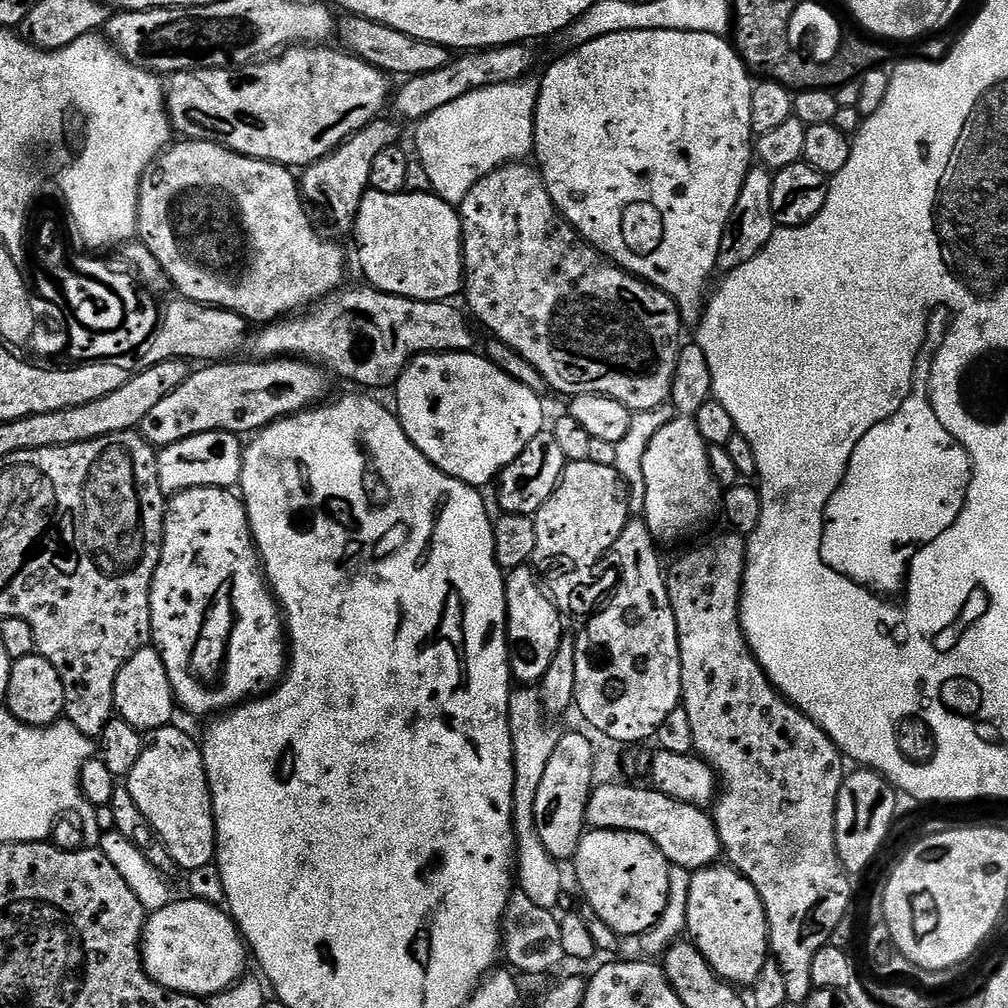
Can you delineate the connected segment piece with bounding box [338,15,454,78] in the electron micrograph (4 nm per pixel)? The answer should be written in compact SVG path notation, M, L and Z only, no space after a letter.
M349 15L344 21L339 21L338 36L344 39L343 47L349 53L355 54L368 64L372 64L389 77L407 78L418 74L430 74L434 70L442 70L454 58L449 49L441 44L426 42L414 38L410 34L402 34L385 24L375 24L365 16Z

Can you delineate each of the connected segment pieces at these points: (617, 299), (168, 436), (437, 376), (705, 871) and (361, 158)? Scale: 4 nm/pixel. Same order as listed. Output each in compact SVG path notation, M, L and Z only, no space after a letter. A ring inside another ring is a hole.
M513 162L504 164L498 170L494 170L458 206L460 214L460 225L462 226L462 238L464 239L464 286L462 289L463 299L468 299L467 311L473 317L477 316L486 327L492 331L491 335L497 340L501 340L510 350L514 350L538 374L544 379L545 385L549 389L561 392L565 398L581 396L582 394L598 394L599 396L609 396L614 398L614 402L622 402L633 414L665 407L669 403L671 386L674 382L676 363L682 347L680 340L680 327L682 321L680 312L676 309L676 303L668 297L665 292L660 292L651 284L644 283L638 276L625 272L622 268L617 268L611 260L605 258L597 252L563 216L556 208L556 203L550 198L550 194L544 185L539 171L535 167L527 168L527 163Z
M281 358L261 360L252 364L212 362L193 371L140 424L141 436L157 449L182 442L203 432L234 432L255 434L278 419L293 416L306 408L319 405L325 399L325 369L307 360Z
M475 351L427 352L425 356L413 358L394 385L394 411L402 430L406 430L406 438L426 454L435 468L480 490L483 484L491 485L534 437L545 431L546 420L544 424L541 393L522 386L522 382L514 382L514 378L494 366L487 355L476 355Z
M709 866L691 873L686 932L717 976L733 986L750 986L770 959L766 910L758 890L741 872L731 866L720 867Z
M377 118L370 121L349 140L337 146L329 156L323 156L320 160L315 160L313 164L307 165L302 172L304 177L302 175L299 177L301 197L313 209L316 207L326 219L340 224L344 232L353 231L360 200L365 192L369 191L370 165L374 163L374 157L390 145L401 143L399 128L401 125L395 119L392 119L393 121L384 119Z

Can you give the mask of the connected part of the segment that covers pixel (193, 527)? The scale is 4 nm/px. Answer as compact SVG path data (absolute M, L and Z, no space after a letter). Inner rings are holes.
M191 488L171 497L164 510L164 534L160 542L160 561L152 575L152 593L150 594L150 622L152 623L152 644L166 666L172 694L181 709L192 716L215 717L238 704L245 703L261 694L267 694L280 683L289 658L286 651L286 624L282 619L282 609L265 577L262 575L260 557L256 545L252 542L252 531L248 525L248 515L244 501L239 495L226 488Z

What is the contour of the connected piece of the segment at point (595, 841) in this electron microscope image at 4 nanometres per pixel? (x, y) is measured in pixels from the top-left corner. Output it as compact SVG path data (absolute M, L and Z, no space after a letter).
M612 828L585 831L574 857L575 864L576 880L580 883L585 898L588 899L585 900L587 907L593 908L598 918L602 918L602 922L606 922L606 926L610 926L610 930L614 930L617 937L643 937L666 910L670 865L662 850L658 850L658 846L650 842L650 838L637 832L615 832Z

